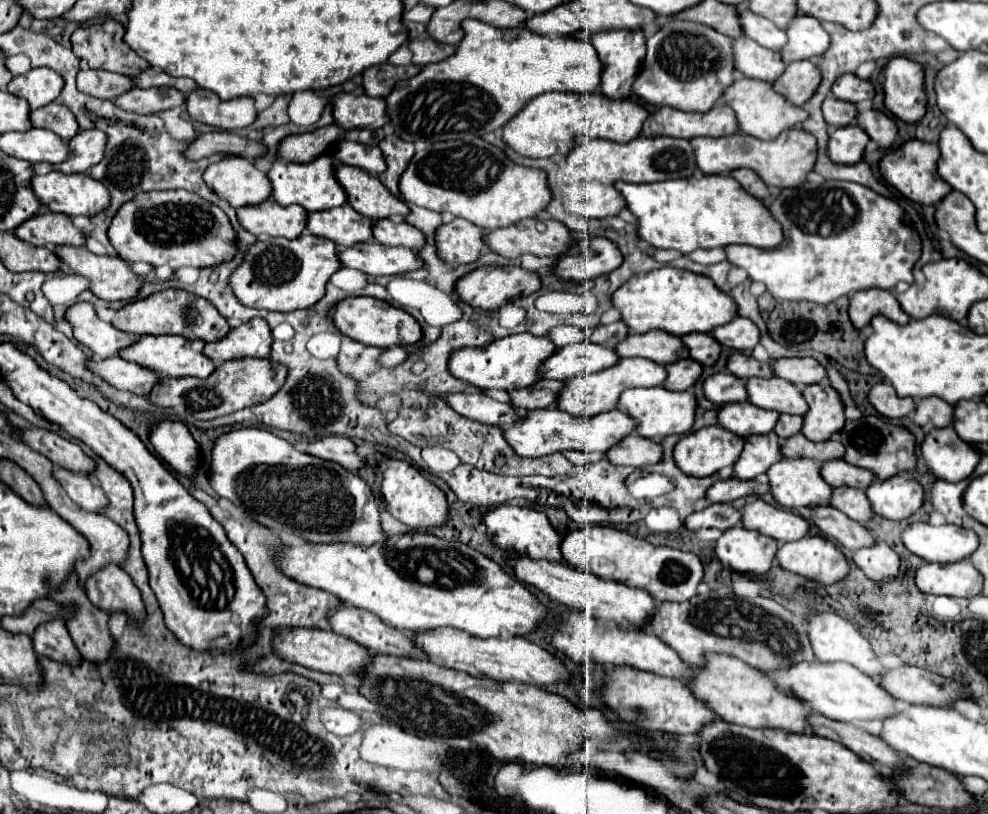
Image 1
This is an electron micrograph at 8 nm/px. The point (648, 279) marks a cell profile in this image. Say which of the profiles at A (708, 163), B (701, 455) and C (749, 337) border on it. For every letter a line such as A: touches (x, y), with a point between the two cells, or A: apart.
A: apart
B: apart
C: touches (724, 324)

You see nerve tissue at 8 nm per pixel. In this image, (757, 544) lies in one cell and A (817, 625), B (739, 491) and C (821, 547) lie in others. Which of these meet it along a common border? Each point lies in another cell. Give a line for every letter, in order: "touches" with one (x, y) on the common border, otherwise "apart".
A: apart
B: apart
C: touches (776, 552)

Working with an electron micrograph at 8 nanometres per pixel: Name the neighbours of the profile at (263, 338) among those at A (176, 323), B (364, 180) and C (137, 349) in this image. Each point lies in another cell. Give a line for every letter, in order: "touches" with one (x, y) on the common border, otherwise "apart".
A: touches (221, 338)
B: apart
C: touches (209, 358)

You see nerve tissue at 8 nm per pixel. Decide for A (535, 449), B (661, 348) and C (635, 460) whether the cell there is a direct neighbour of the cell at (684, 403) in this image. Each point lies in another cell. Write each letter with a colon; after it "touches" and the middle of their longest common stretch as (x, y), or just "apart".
A: touches (630, 416)
B: apart
C: touches (647, 437)

